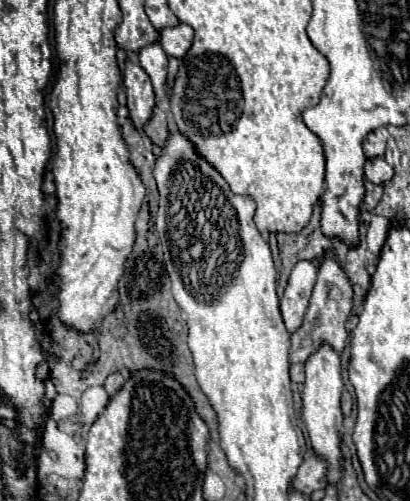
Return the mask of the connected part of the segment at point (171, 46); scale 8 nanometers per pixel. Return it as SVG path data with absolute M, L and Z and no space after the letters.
M181 23L177 27L163 29L159 41L161 41L165 53L169 53L169 57L183 59L185 53L189 51L191 43L193 43L193 29L189 25L185 25L185 23Z

